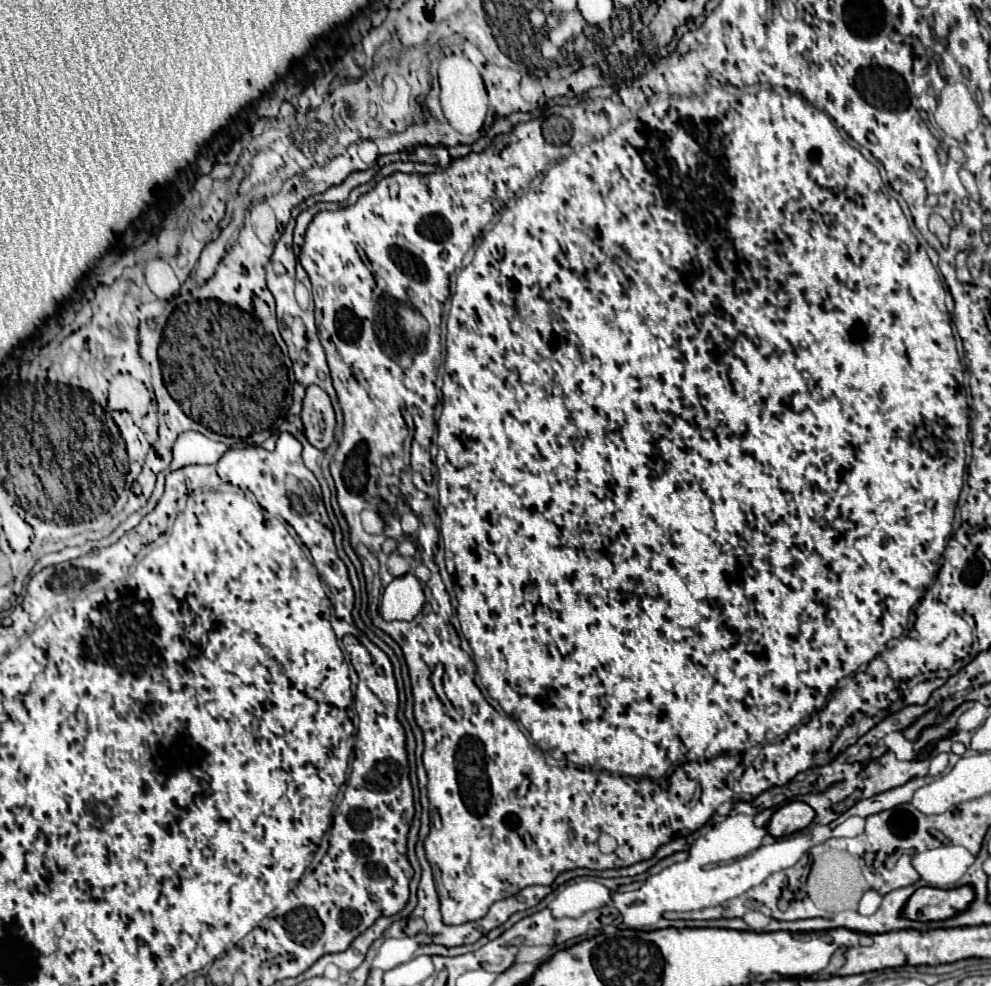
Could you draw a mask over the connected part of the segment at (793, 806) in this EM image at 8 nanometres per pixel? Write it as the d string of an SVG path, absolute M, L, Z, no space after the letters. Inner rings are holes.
M792 801L786 803L784 807L780 807L768 821L766 829L768 835L780 839L780 837L790 837L794 833L804 831L814 819L814 811L800 801Z

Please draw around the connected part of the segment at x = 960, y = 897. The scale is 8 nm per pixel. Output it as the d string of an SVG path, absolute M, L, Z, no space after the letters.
M920 887L908 899L904 907L904 915L914 921L940 921L964 911L974 899L974 891L970 887L958 889L936 889L936 887Z

